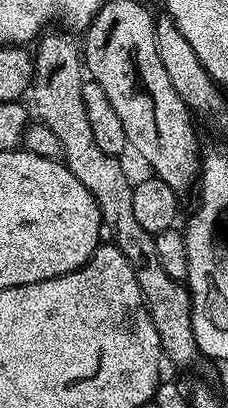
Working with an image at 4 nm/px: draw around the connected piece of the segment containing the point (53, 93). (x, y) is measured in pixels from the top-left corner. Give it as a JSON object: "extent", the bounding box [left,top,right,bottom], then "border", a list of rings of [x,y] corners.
{"extent":[31,31,198,364],"border":[[[52,31],[41,35],[35,45],[37,48],[34,51],[32,69],[31,107],[34,112],[36,107],[36,112],[40,115],[37,116],[39,123],[50,126],[58,142],[62,142],[62,162],[70,170],[70,174],[74,174],[74,178],[78,178],[78,182],[82,182],[82,186],[90,190],[90,194],[98,202],[107,231],[108,228],[112,231],[111,243],[122,250],[122,254],[126,254],[126,262],[130,262],[138,278],[138,286],[154,322],[154,330],[158,330],[163,355],[167,359],[169,356],[176,364],[188,364],[198,356],[192,325],[192,299],[188,289],[181,281],[170,278],[166,270],[162,270],[162,262],[158,262],[158,249],[154,247],[155,235],[142,230],[140,223],[134,219],[134,209],[130,207],[134,203],[133,181],[128,180],[127,170],[120,165],[121,157],[106,154],[106,150],[98,146],[94,130],[90,130],[90,118],[86,118],[84,101],[86,69],[81,45],[77,41],[75,44],[72,41],[75,39],[63,31]]]}

